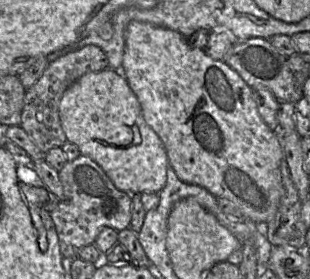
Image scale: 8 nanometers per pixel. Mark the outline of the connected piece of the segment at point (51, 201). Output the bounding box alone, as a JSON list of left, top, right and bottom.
[17,176,59,252]

